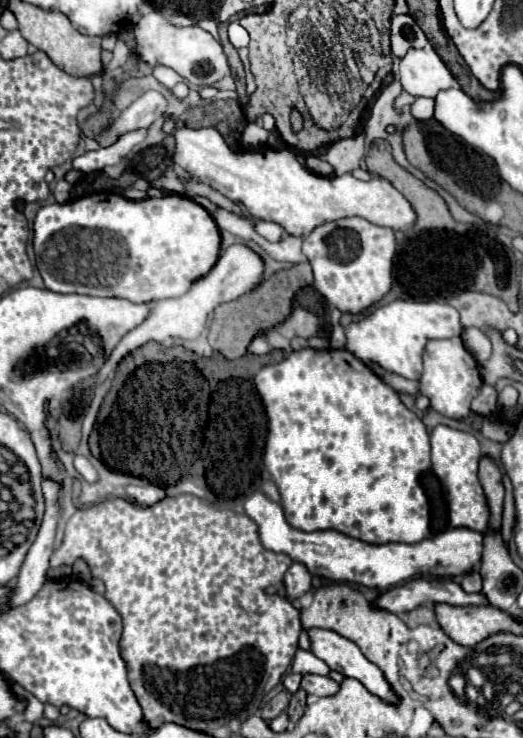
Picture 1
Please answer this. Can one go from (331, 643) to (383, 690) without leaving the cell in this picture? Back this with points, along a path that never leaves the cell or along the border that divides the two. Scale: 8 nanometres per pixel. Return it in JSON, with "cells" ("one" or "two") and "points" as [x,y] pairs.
{"cells":"one","points":[[343,644]]}

